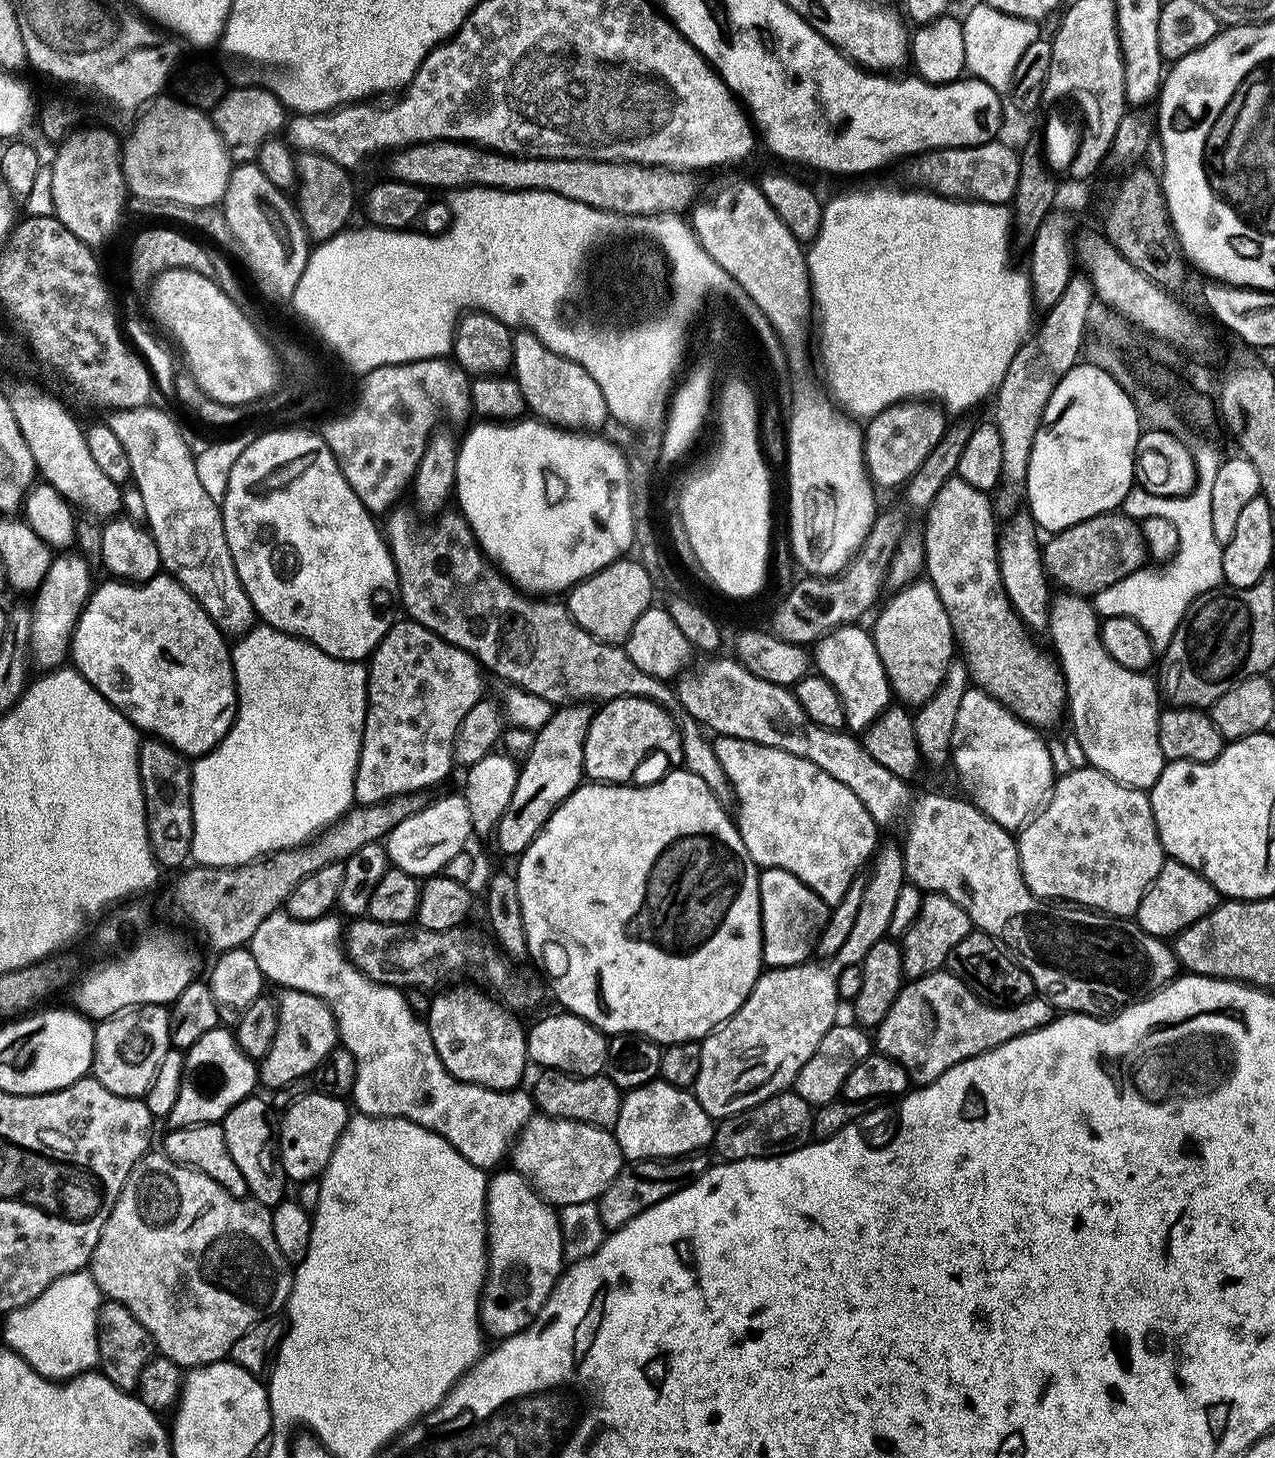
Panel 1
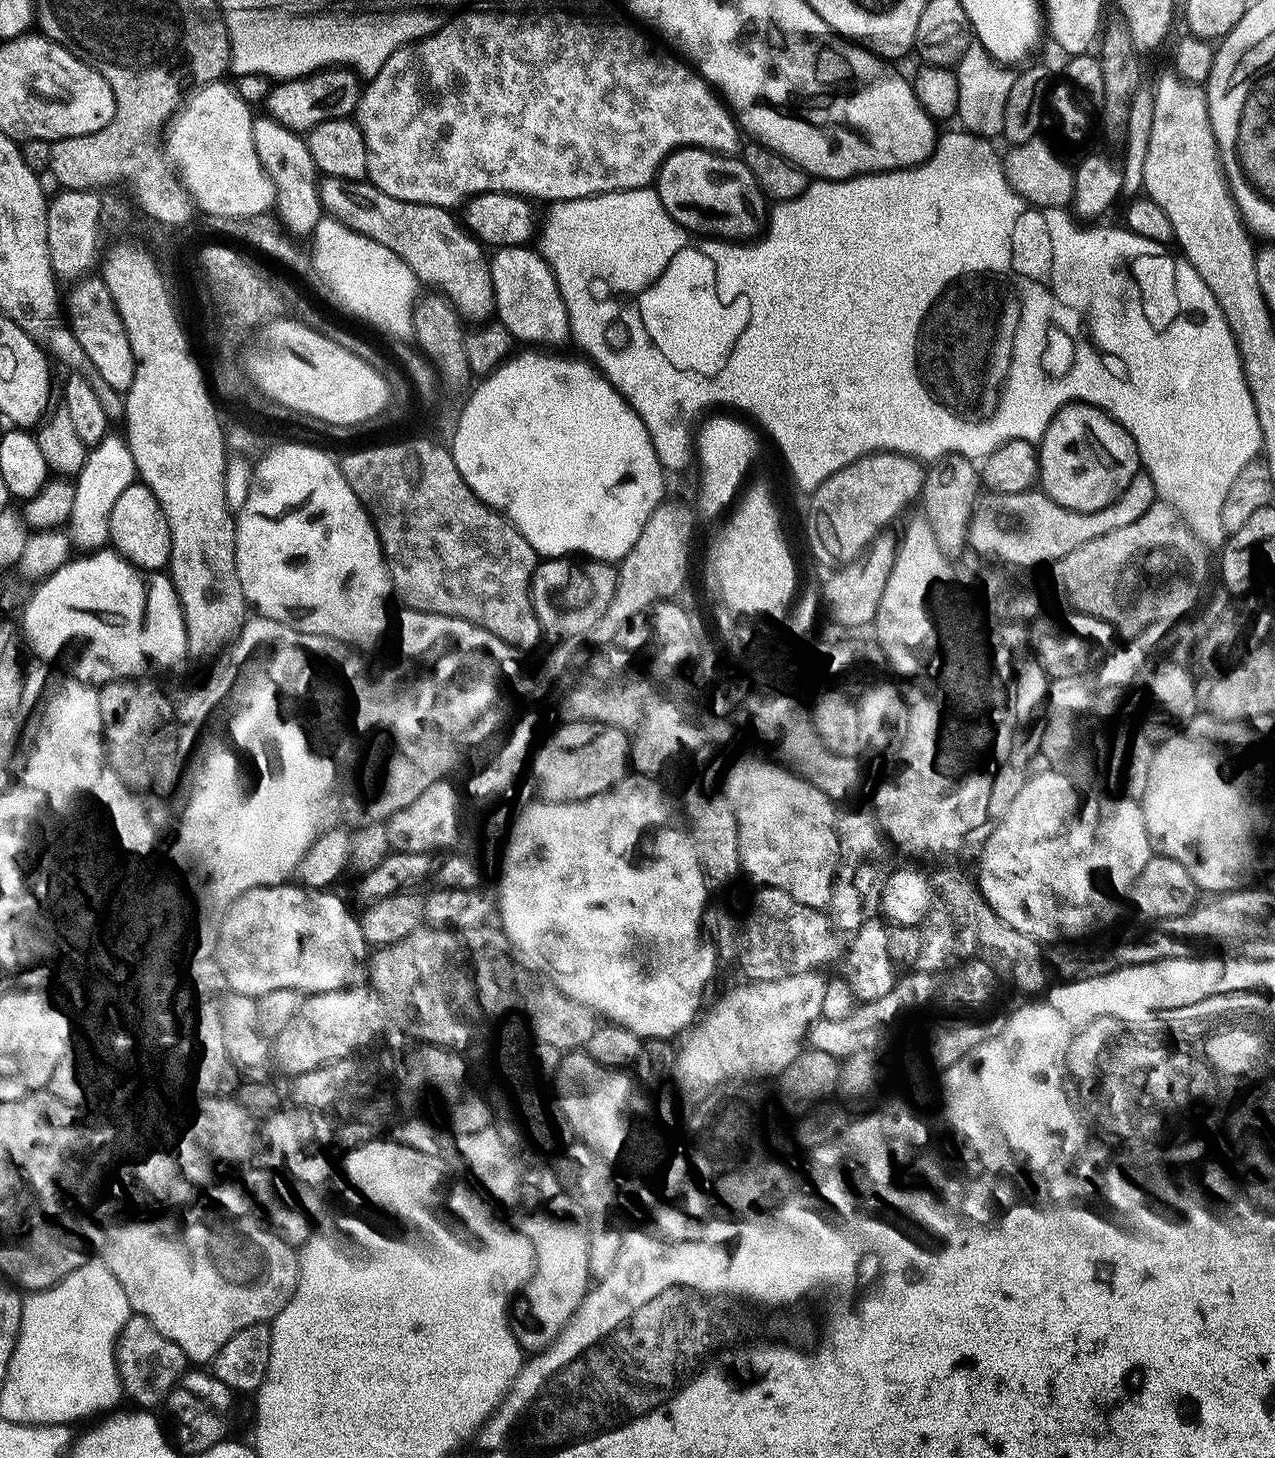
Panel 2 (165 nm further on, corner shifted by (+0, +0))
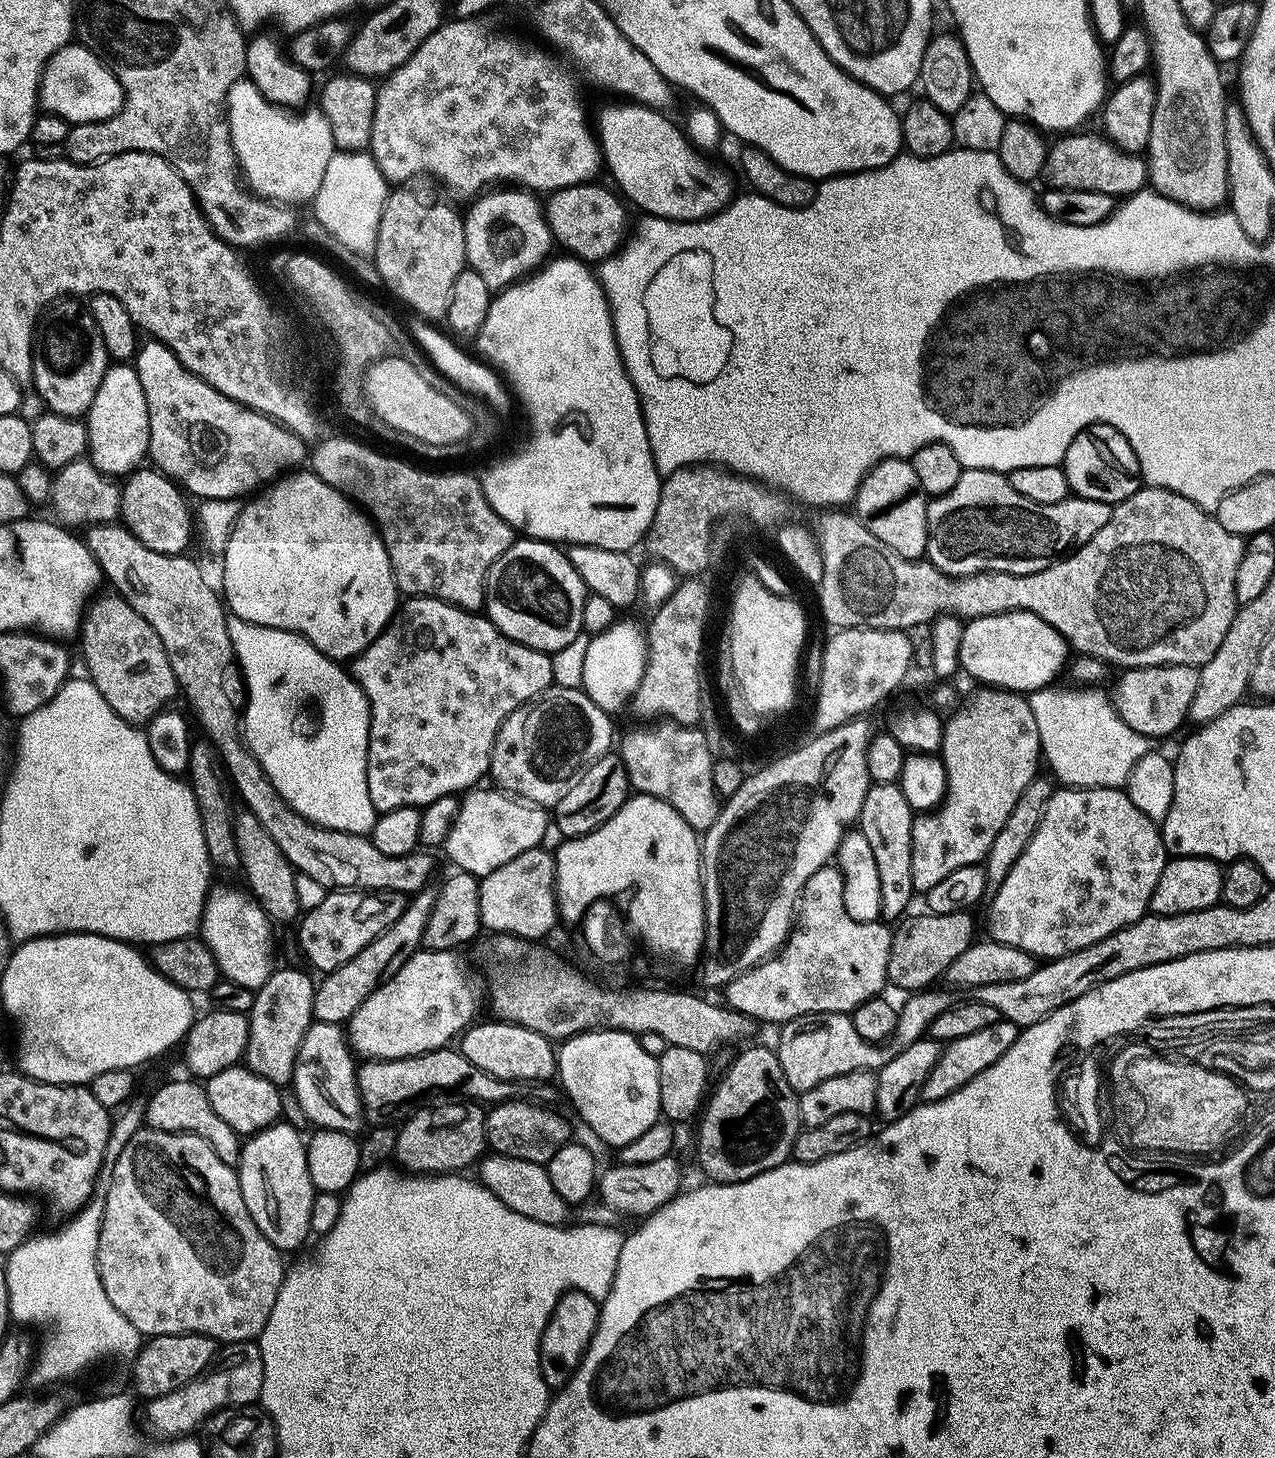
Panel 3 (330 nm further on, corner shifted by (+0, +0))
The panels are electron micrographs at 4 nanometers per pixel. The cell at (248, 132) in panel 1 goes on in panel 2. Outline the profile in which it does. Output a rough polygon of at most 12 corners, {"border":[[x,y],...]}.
{"border":[[339,66],[277,83],[267,115],[307,134],[351,117],[362,80]]}

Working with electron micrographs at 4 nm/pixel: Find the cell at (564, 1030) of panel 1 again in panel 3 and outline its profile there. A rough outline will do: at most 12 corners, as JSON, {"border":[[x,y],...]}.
{"border":[[477,1023],[459,1051],[507,1084],[557,1079],[553,1041],[517,1024]]}

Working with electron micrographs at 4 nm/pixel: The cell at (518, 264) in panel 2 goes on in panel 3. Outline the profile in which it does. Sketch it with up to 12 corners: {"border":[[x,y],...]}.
{"border":[[488,190],[464,216],[468,268],[493,294],[549,263],[545,205]]}

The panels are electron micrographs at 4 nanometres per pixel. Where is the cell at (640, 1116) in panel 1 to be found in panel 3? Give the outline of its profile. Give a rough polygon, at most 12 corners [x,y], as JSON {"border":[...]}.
{"border":[[625,1032],[558,1048],[558,1080],[613,1150],[662,1120],[658,1059]]}

